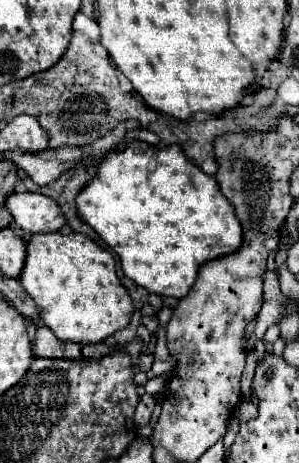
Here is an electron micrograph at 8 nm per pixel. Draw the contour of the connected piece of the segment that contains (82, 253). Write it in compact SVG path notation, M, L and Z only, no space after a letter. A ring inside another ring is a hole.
M83 233L31 235L19 281L37 303L41 323L63 341L101 343L127 327L135 311L127 289L115 273L113 255Z

